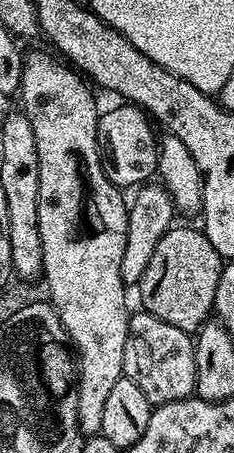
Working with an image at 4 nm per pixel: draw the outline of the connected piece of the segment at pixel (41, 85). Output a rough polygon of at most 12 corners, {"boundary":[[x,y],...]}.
{"boundary":[[27,54],[42,277],[77,355],[80,435],[123,377],[128,203],[100,107]]}

